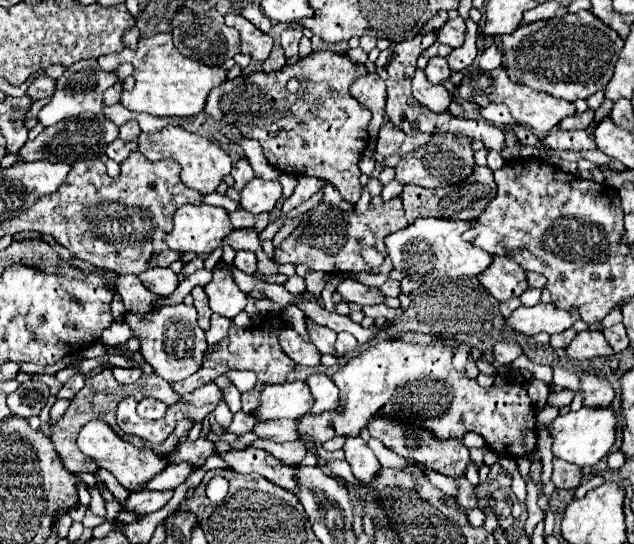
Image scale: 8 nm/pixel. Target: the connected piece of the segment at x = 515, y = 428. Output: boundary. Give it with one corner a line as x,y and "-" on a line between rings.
380,341
378,345
358,351
332,377
342,397
340,413
322,413
320,417
314,417
314,415
302,417
300,431
304,433
304,441
324,443
336,435
358,437
360,431
366,429
374,417
384,417
384,419
402,421
402,423
416,423
416,427
430,431
440,441
444,439
462,441
466,431
474,431
500,457
502,455
512,457
512,459
530,457
536,451
536,411
534,411
532,399
528,397
526,385
508,381
502,387
498,385
480,387
476,379
468,379
464,371
454,369
452,357
454,357
452,347
444,343
414,345
414,343
404,343
404,341

